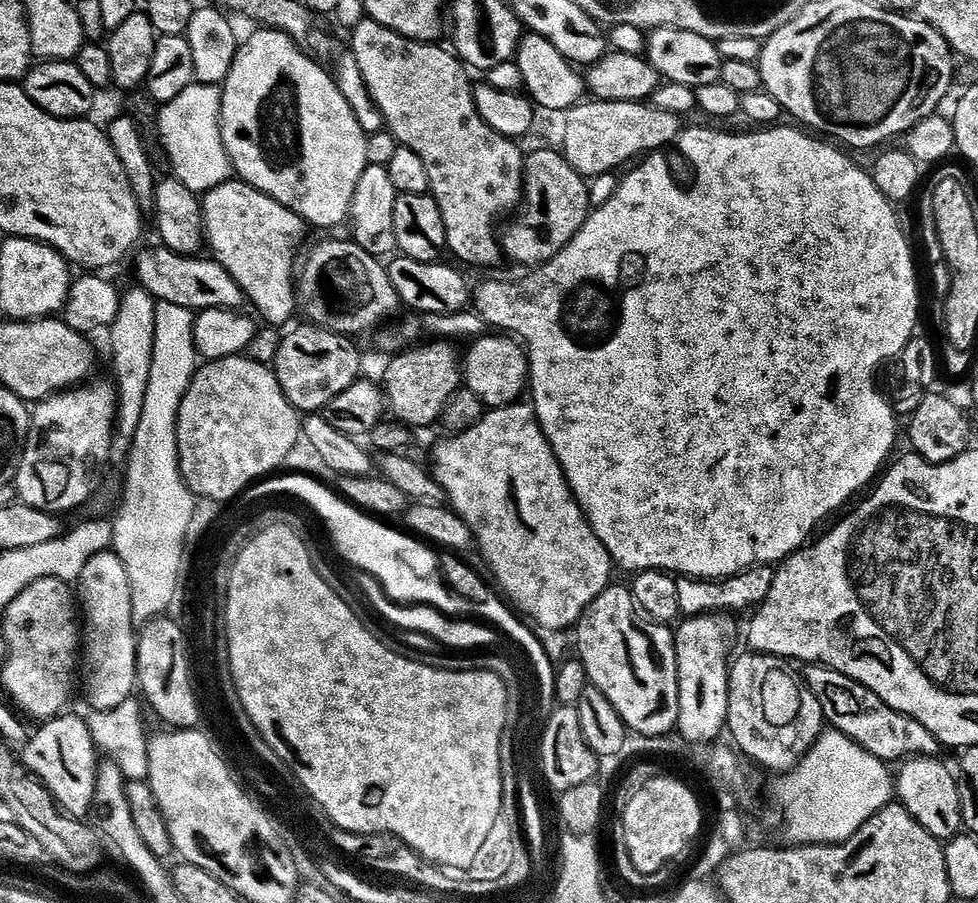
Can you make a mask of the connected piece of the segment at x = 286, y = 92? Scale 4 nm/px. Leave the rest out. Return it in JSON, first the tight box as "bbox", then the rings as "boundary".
{"bbox":[220,30,368,228],"boundary":[[[256,30],[256,33],[248,41],[241,43],[236,49],[236,57],[232,63],[232,69],[228,71],[228,77],[222,85],[220,98],[220,133],[224,139],[224,145],[228,156],[232,159],[232,167],[235,175],[251,188],[257,188],[262,194],[274,198],[282,206],[289,208],[294,214],[304,219],[305,225],[316,228],[336,228],[348,219],[350,202],[354,196],[354,186],[358,184],[358,178],[368,169],[366,158],[366,142],[368,136],[362,130],[358,118],[354,118],[354,112],[346,103],[346,98],[338,90],[333,73],[328,72],[320,64],[312,61],[313,57],[299,48],[284,32],[273,32],[271,30]]]}

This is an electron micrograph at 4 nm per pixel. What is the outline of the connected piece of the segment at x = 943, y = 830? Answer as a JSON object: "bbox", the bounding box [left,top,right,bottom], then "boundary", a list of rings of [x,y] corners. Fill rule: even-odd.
{"bbox":[894,755,962,842],"boundary":[[[917,755],[908,758],[899,765],[901,776],[894,780],[894,792],[904,811],[909,812],[931,836],[944,842],[949,838],[961,835],[962,810],[958,798],[958,786],[953,769],[948,769],[940,760],[931,755]]]}

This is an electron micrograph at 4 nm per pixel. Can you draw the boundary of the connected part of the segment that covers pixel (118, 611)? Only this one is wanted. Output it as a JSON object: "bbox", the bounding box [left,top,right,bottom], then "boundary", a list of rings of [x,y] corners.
{"bbox":[78,550,138,710],"boundary":[[[112,550],[94,554],[94,558],[82,566],[78,587],[78,608],[82,613],[82,668],[88,671],[89,709],[114,710],[114,706],[122,706],[122,702],[133,699],[132,690],[134,692],[138,686],[138,630],[134,625],[132,591],[124,563]]]}

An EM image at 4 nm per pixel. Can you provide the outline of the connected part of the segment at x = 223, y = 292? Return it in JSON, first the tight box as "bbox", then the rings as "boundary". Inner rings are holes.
{"bbox":[135,247,245,314],"boundary":[[[155,247],[146,249],[144,253],[141,251],[135,257],[136,276],[140,279],[137,280],[139,287],[147,291],[155,301],[191,308],[196,314],[211,308],[240,310],[245,307],[244,292],[238,286],[238,282],[230,278],[230,274],[215,258],[200,260],[199,255],[180,256],[177,252],[171,252],[169,248]]]}

